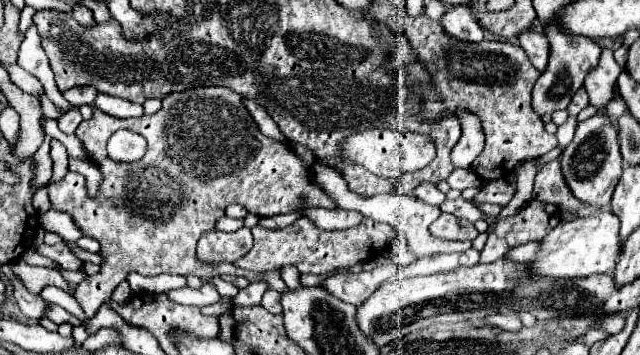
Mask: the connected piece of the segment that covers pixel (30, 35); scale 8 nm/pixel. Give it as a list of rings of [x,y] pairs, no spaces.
[[[31,24],[27,28],[25,40],[21,42],[21,48],[19,48],[19,66],[25,68],[29,74],[33,74],[33,76],[37,76],[41,80],[47,98],[59,108],[61,114],[65,114],[71,108],[71,104],[61,96],[61,92],[55,86],[55,76],[53,76],[49,58],[47,58],[43,46],[41,46],[41,36],[39,36],[35,24]]]

